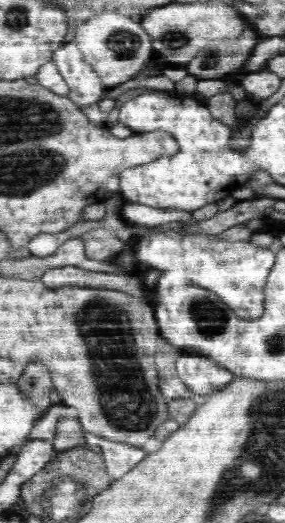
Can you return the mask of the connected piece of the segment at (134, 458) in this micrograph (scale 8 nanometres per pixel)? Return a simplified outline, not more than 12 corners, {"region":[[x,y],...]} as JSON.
{"region":[[107,440],[101,447],[106,470],[114,480],[146,456],[142,448]]}

